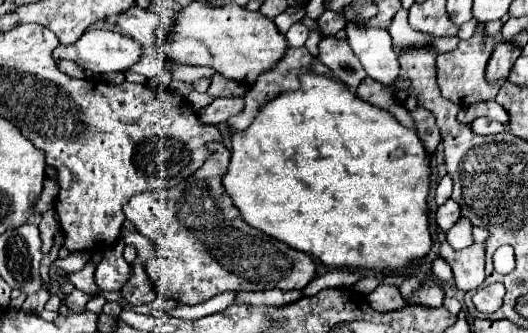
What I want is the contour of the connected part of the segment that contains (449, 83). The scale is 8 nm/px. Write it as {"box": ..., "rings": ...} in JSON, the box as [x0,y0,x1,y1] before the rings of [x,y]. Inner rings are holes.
{"box":[437,24,503,106],"rings":[[[479,24],[477,26],[477,32],[469,38],[469,40],[461,40],[459,46],[453,50],[453,52],[445,52],[445,54],[439,54],[437,56],[437,82],[441,86],[441,96],[459,104],[459,106],[469,106],[469,104],[477,104],[477,102],[485,102],[485,100],[493,100],[503,84],[503,80],[499,80],[499,84],[487,84],[485,82],[485,64],[493,52],[493,46],[495,42],[491,38],[485,38],[483,36],[483,26]]]}

